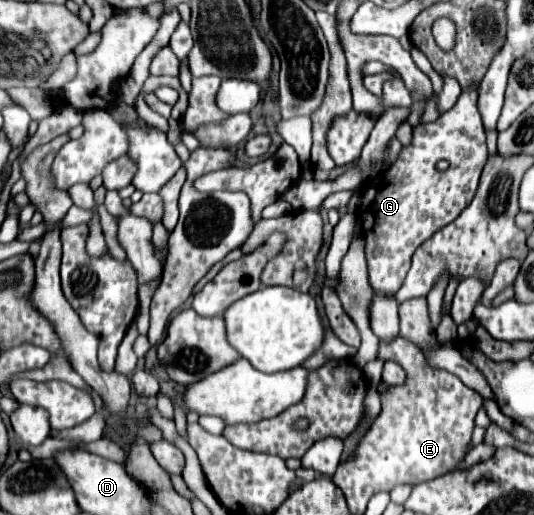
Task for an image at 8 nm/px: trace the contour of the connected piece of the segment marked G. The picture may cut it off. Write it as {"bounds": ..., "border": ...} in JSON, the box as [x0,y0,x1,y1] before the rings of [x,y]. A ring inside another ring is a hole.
{"bounds":[356,88,488,296],"border":[[[478,88],[462,92],[458,102],[436,122],[418,124],[412,132],[412,142],[402,146],[396,162],[376,178],[364,182],[356,218],[364,238],[368,282],[374,292],[390,292],[390,296],[394,296],[410,270],[414,250],[436,230],[456,220],[472,202],[480,172],[488,160],[486,134],[482,118],[478,116],[476,96]],[[442,158],[450,162],[446,172],[436,170],[436,162]]]}

